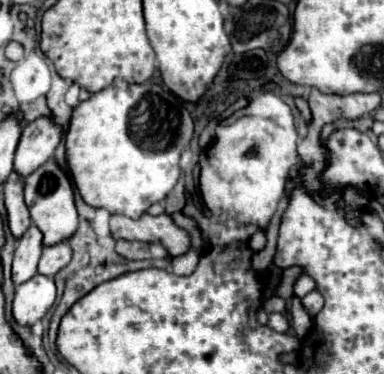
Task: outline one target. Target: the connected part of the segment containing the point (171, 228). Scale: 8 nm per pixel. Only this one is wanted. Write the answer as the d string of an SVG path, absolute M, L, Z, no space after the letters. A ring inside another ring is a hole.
M114 214L110 218L110 232L118 240L140 240L140 242L156 242L162 244L170 256L180 256L190 250L190 238L184 230L180 230L168 214L150 216L142 214L132 220L128 216Z

